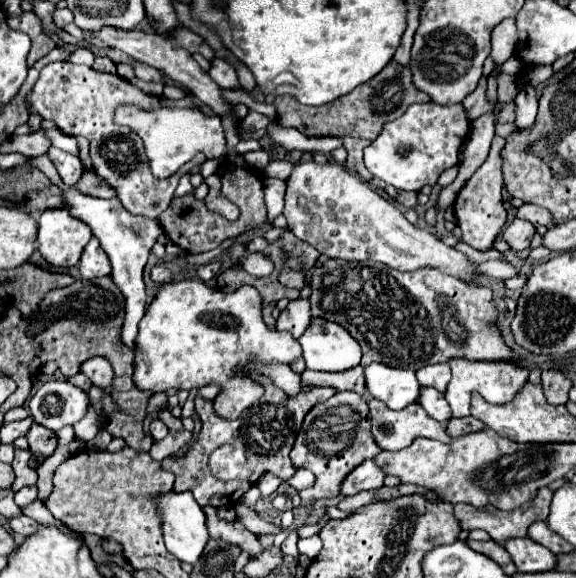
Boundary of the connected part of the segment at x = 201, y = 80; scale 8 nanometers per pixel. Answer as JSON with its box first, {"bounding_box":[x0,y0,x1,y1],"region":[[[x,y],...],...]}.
{"bounding_box":[94,27,232,115],"region":[[[102,27],[98,31],[94,31],[94,37],[98,37],[104,45],[108,47],[116,47],[116,49],[122,49],[124,53],[128,53],[130,57],[134,57],[136,61],[140,63],[146,63],[146,65],[152,65],[156,69],[160,69],[164,75],[172,77],[174,81],[182,83],[190,93],[194,93],[204,105],[210,105],[218,115],[224,115],[226,111],[232,111],[232,105],[222,101],[220,97],[220,87],[200,69],[200,65],[190,57],[190,53],[178,45],[174,45],[168,37],[162,37],[162,35],[156,35],[156,33],[144,33],[144,31],[138,31],[138,29],[116,29],[116,27]]]}

